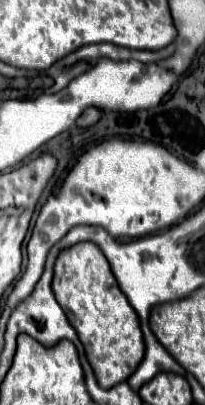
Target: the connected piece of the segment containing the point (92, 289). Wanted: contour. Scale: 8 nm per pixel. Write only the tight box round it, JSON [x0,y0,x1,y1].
[52,243,144,389]

